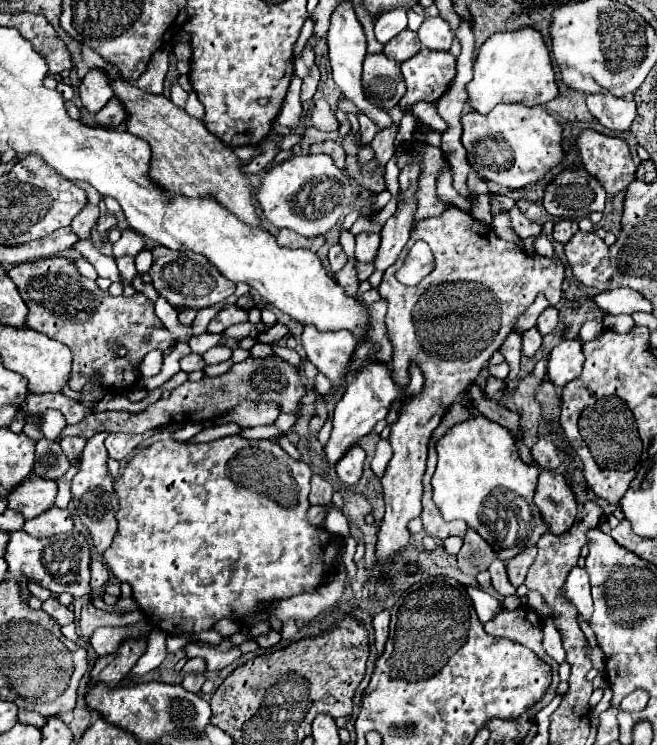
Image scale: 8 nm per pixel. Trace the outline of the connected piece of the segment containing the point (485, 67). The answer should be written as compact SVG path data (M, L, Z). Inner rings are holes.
M521 29L511 33L495 33L481 47L473 65L473 79L467 85L467 105L485 115L499 101L501 103L523 103L535 107L549 103L557 97L557 83L553 77L551 57L543 43L543 37L535 29Z

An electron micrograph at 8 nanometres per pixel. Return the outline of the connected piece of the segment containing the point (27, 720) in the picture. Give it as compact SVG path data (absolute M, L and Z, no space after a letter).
M19 711L19 723L23 723L23 725L35 725L37 729L41 729L45 725L45 717L41 717L35 711Z

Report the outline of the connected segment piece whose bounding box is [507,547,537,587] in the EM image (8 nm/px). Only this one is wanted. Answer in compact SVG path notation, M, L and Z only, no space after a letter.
M531 547L531 549L525 549L525 553L521 553L519 557L513 557L511 561L507 561L507 577L513 587L523 585L527 569L531 567L535 555L537 555L537 547Z

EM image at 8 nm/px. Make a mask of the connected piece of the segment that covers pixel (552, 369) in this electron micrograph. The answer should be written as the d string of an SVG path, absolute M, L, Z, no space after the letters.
M571 339L571 341L561 341L557 347L553 347L547 363L547 375L549 381L555 387L563 387L569 381L577 379L585 363L585 355L581 351L581 341Z

